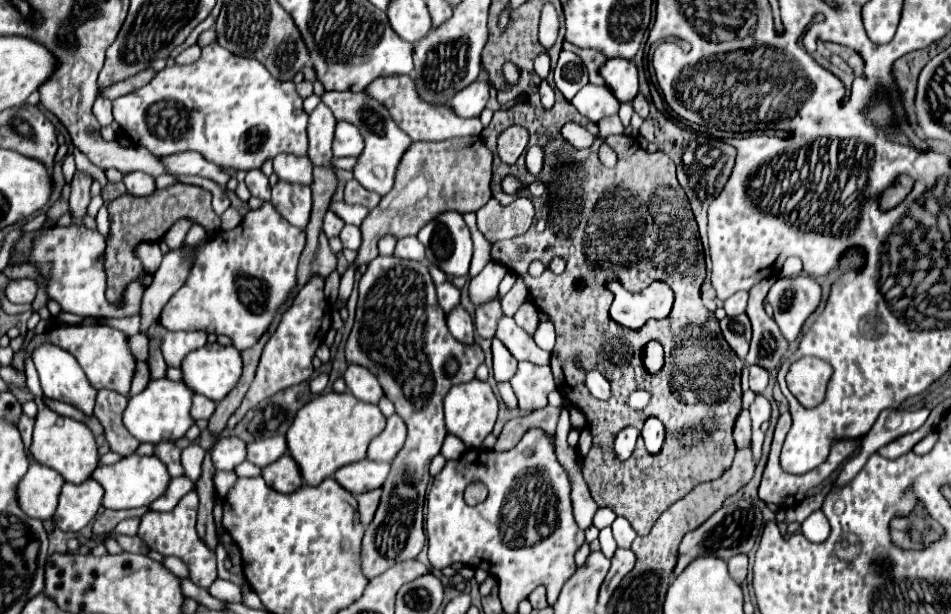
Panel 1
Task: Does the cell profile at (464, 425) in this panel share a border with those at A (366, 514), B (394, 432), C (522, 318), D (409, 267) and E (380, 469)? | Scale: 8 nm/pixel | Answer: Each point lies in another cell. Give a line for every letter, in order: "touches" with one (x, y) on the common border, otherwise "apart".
A: apart
B: apart
C: apart
D: touches (445, 396)
E: apart

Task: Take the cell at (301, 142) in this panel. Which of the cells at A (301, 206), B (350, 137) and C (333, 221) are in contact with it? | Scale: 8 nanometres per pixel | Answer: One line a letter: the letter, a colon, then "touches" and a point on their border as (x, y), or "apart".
A: apart
B: apart
C: apart

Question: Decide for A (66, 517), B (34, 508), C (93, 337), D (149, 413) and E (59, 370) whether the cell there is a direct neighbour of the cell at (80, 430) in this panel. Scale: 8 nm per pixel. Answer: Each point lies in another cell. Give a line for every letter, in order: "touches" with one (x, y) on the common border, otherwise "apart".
A: touches (77, 483)
B: touches (49, 467)
C: touches (24, 363)
D: apart
E: touches (38, 375)

